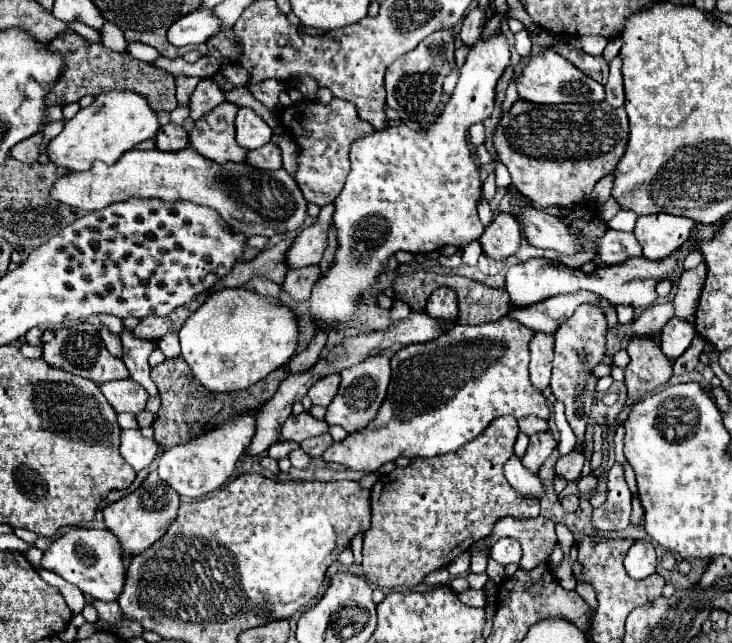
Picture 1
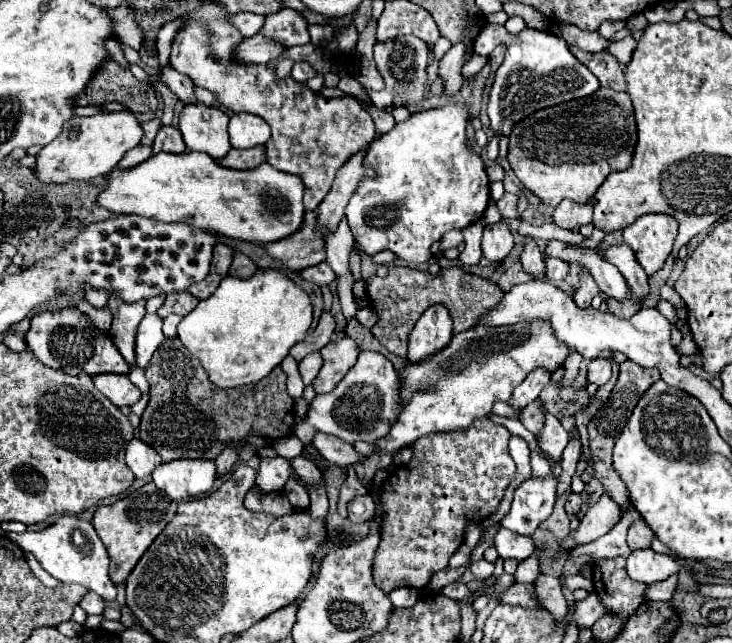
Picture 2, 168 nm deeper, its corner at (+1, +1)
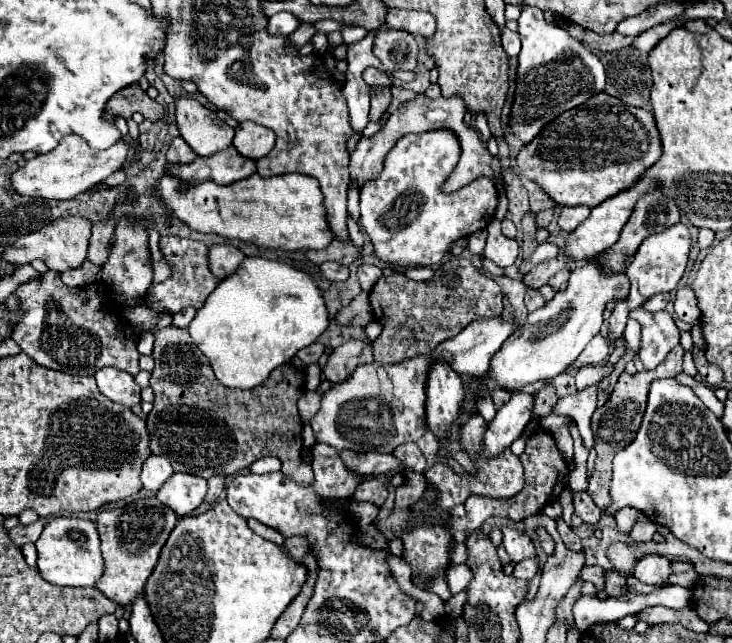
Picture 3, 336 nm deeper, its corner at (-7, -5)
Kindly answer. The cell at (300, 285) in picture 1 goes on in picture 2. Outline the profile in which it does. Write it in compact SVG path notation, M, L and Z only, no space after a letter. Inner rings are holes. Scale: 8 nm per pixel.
M320 263L320 265L312 265L310 269L300 271L300 277L316 285L330 285L336 279L336 273L328 267L328 263Z

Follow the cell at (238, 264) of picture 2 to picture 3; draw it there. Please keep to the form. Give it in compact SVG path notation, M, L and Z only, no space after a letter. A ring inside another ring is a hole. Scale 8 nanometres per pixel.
M212 245L208 247L208 265L210 265L210 271L224 279L228 275L232 275L238 265L242 263L244 259L244 253L232 245Z

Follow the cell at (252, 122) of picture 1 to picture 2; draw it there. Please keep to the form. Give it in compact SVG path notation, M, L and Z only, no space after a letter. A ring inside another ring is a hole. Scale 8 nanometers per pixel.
M234 113L230 117L230 143L236 149L250 149L256 145L266 145L270 139L270 125L252 113Z

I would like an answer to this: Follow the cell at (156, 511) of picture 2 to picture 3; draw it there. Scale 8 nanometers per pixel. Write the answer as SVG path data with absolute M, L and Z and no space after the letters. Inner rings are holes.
M154 497L138 499L126 507L104 509L96 517L96 529L100 535L100 551L104 557L104 575L96 581L96 591L104 593L116 605L128 605L136 595L144 591L150 573L156 567L162 545L174 529L178 517Z

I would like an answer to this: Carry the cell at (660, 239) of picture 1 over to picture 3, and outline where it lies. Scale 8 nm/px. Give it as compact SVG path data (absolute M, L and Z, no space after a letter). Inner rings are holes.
M678 223L658 235L644 239L644 243L638 247L636 255L632 257L632 263L628 265L628 277L632 283L630 295L626 299L628 309L642 307L652 295L658 295L664 291L674 291L678 287L678 281L682 279L684 269L686 269L690 249L692 249L692 237L684 223Z

